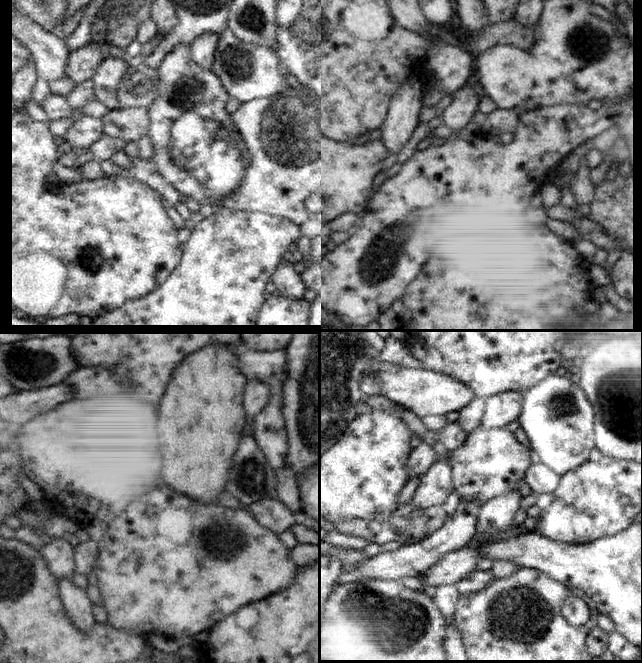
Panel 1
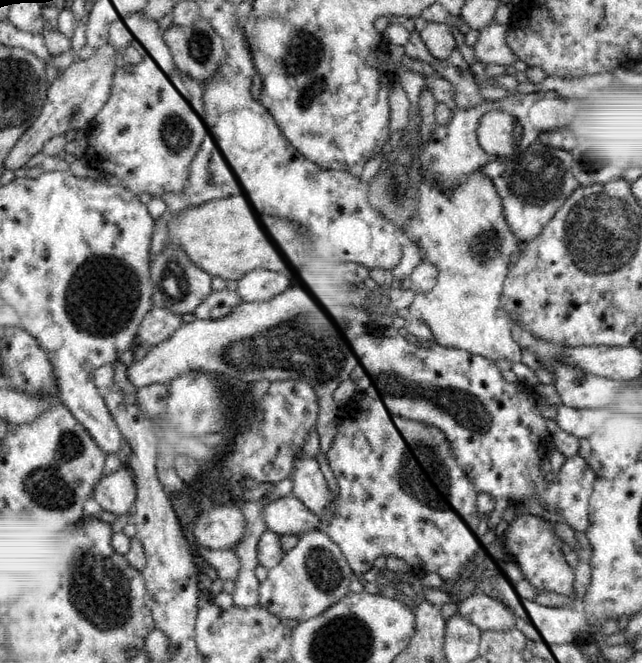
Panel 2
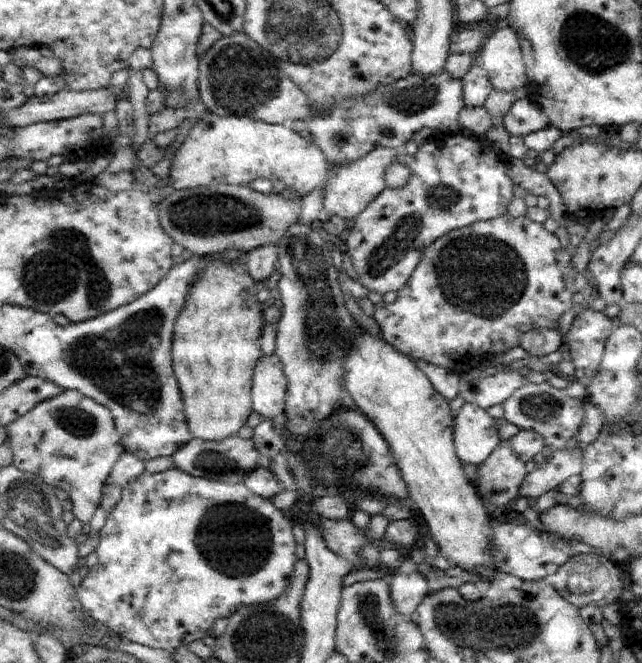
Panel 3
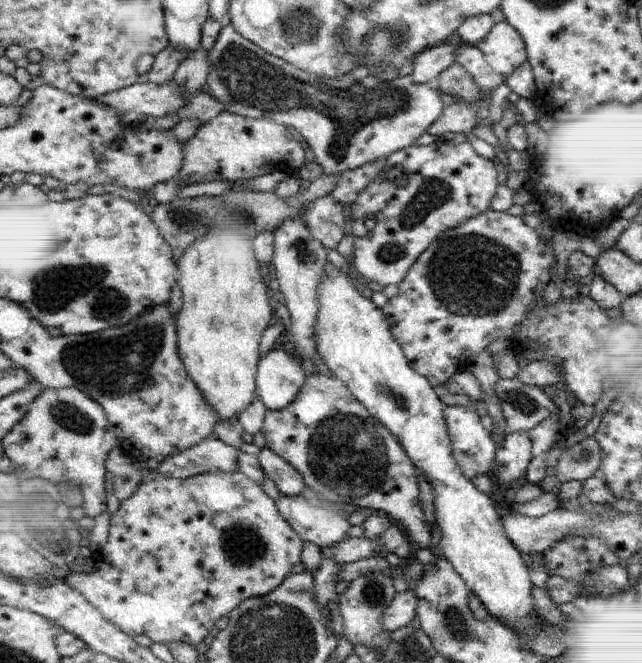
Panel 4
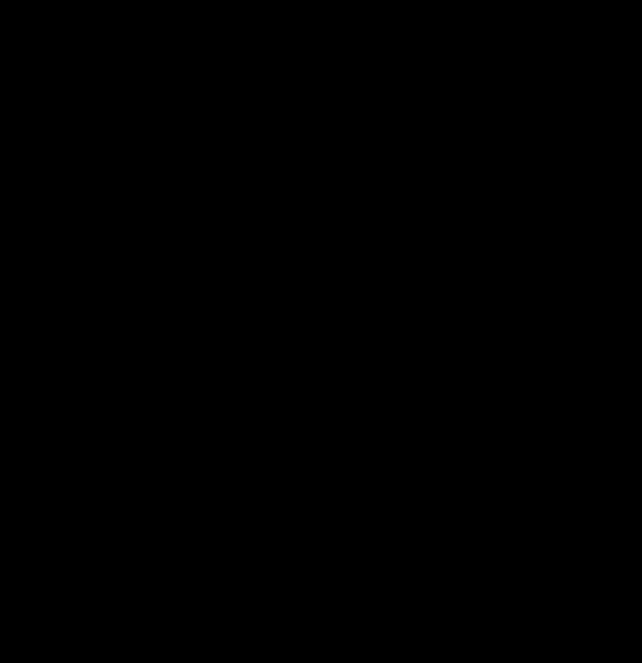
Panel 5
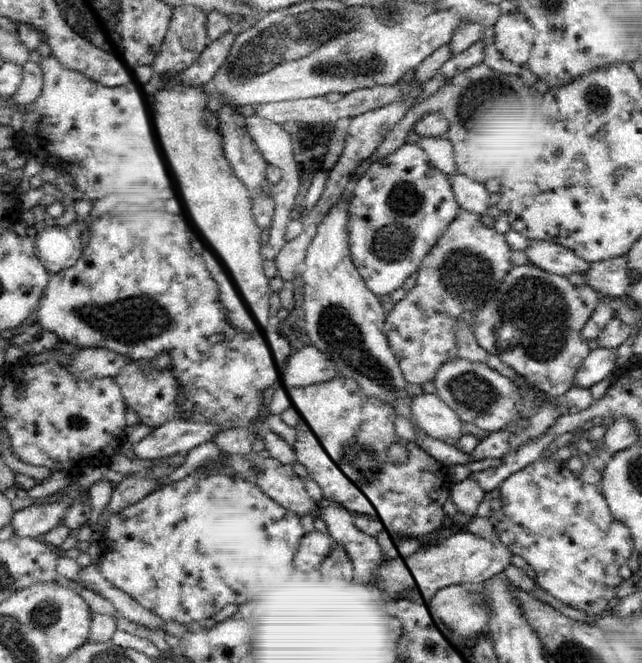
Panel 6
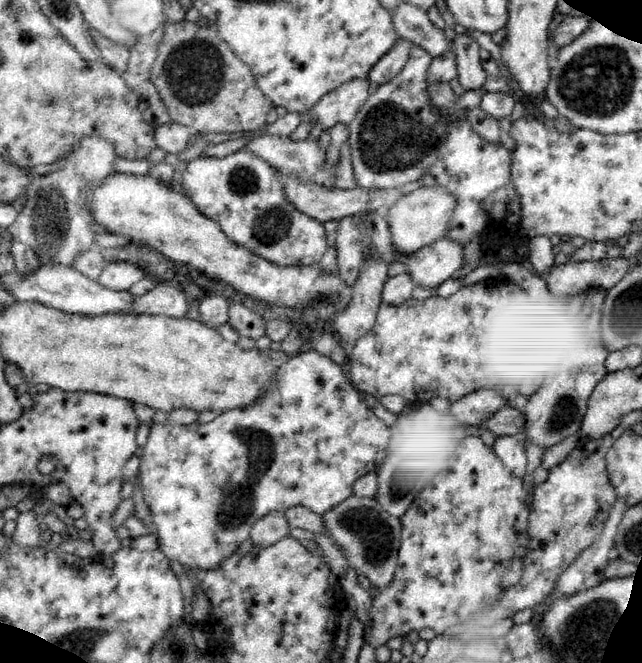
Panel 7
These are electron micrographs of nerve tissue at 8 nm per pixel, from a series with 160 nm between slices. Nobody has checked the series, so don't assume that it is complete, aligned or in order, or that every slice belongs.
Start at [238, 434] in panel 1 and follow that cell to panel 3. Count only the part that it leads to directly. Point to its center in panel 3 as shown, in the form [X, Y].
[217, 341]

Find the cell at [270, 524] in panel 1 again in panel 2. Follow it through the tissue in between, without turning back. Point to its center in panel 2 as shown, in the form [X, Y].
[160, 326]

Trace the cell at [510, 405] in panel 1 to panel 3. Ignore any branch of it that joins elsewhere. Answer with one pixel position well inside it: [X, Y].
[476, 432]

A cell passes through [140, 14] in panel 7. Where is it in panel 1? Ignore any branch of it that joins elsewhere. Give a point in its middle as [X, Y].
[505, 72]

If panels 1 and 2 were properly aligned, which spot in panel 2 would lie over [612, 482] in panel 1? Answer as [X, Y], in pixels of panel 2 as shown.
[261, 652]

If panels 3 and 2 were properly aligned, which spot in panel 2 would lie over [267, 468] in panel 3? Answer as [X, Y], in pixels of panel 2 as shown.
[183, 313]

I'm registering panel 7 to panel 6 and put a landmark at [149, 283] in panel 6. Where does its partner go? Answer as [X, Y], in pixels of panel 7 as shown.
[203, 478]

